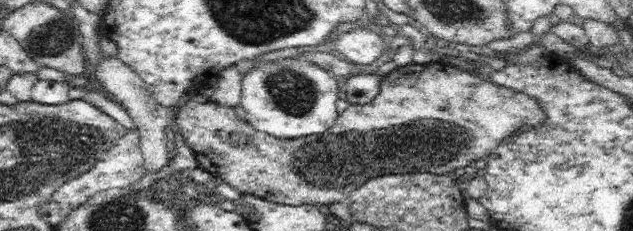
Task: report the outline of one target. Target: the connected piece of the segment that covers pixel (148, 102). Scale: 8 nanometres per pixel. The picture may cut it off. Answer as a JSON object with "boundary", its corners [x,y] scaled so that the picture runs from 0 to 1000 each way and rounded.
{"boundary":[[[161,225],[156,277],[152,286],[152,342],[166,377],[169,403],[180,437],[194,450],[201,489],[209,511],[210,537],[218,554],[221,593],[221,641],[227,680],[227,727],[232,745],[251,740],[258,714],[265,714],[264,602],[261,597],[261,550],[269,519],[269,485],[273,459],[261,463],[239,411],[229,355],[197,268],[185,242],[164,242]]]}

